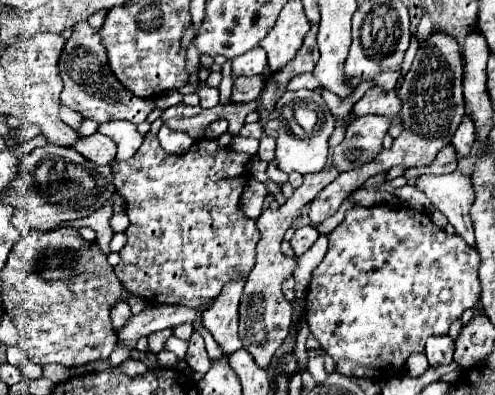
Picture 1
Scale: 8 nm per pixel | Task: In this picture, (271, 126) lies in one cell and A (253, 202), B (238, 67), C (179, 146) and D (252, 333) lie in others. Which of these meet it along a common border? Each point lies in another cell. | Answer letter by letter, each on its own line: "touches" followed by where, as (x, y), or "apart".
A: apart
B: apart
C: apart
D: touches (314, 172)

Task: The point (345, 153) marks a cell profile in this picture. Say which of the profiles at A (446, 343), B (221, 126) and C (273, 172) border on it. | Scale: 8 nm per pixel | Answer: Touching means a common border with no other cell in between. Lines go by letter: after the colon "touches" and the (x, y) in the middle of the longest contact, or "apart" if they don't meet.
A: apart
B: apart
C: apart

